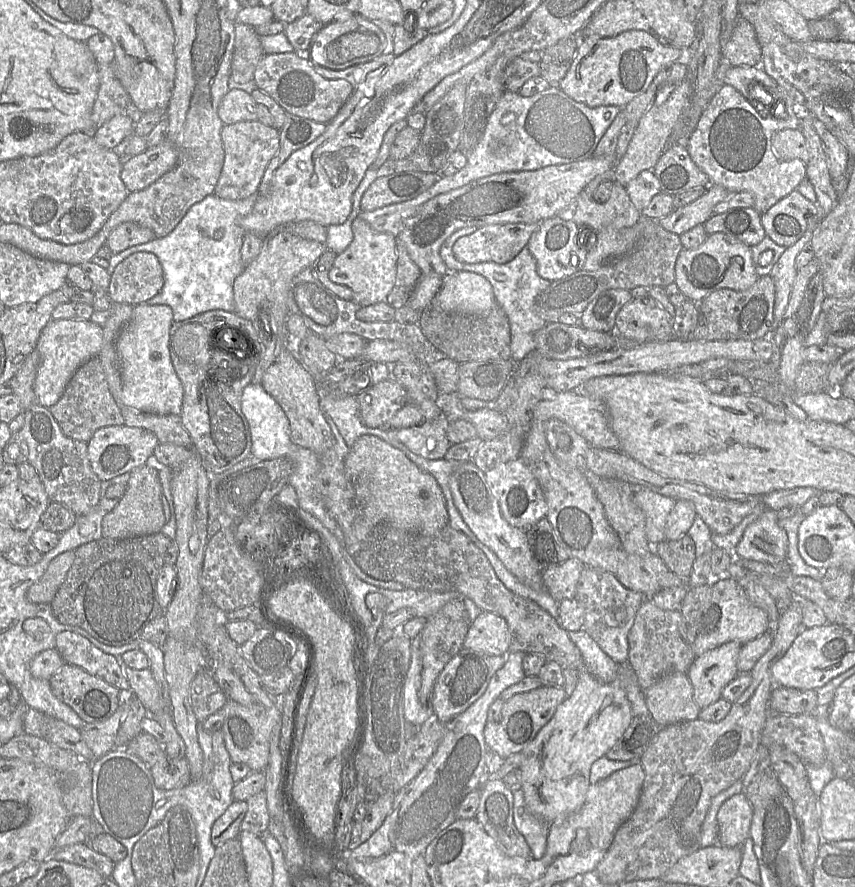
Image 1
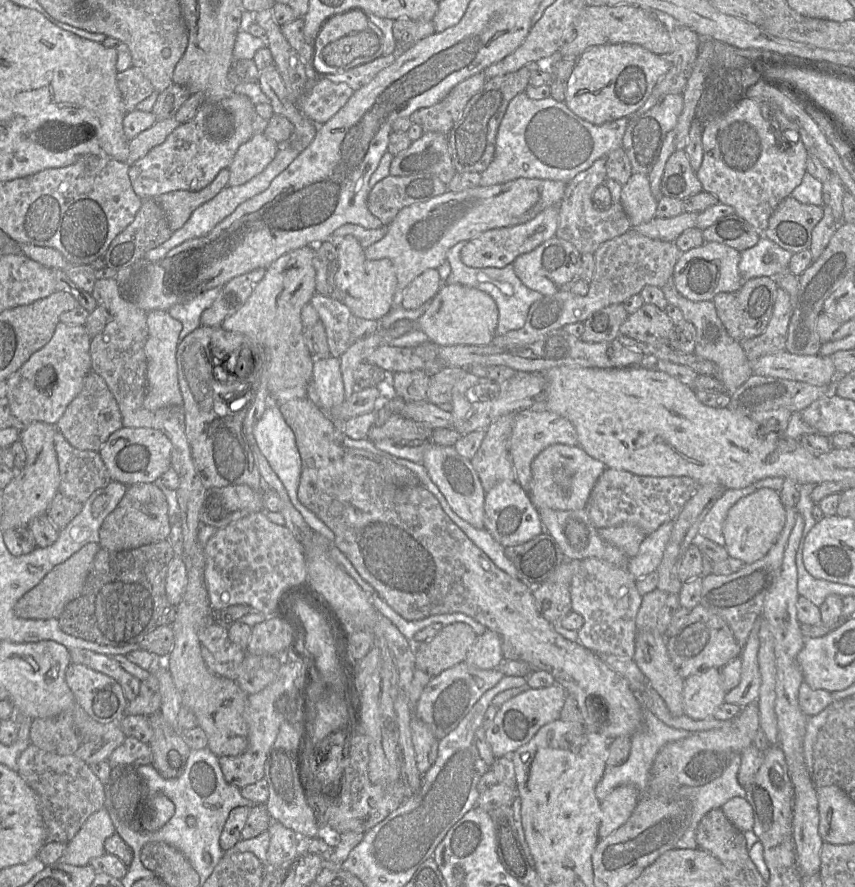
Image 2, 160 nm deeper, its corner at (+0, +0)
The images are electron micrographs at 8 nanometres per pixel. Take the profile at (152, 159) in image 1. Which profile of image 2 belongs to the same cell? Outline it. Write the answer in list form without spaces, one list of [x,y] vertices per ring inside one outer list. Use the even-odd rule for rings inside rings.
[[[241,94],[217,101],[204,101],[196,114],[176,127],[166,139],[129,166],[131,186],[140,199],[151,199],[177,190],[199,191],[209,185],[221,169],[228,168],[240,145],[254,134],[255,105]]]

